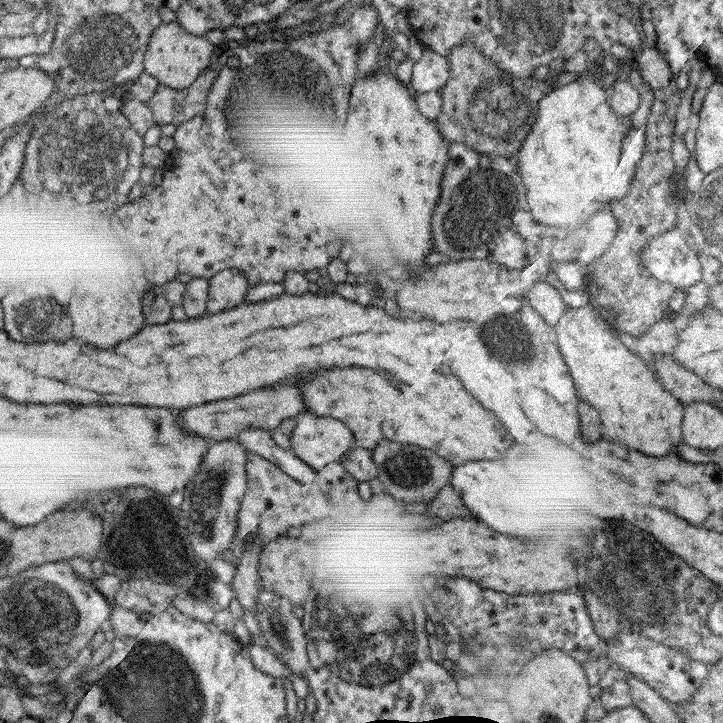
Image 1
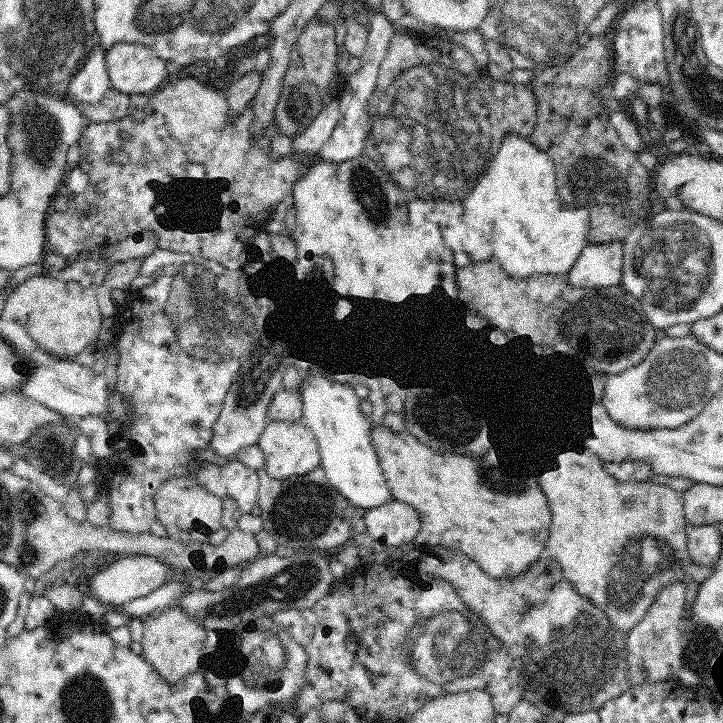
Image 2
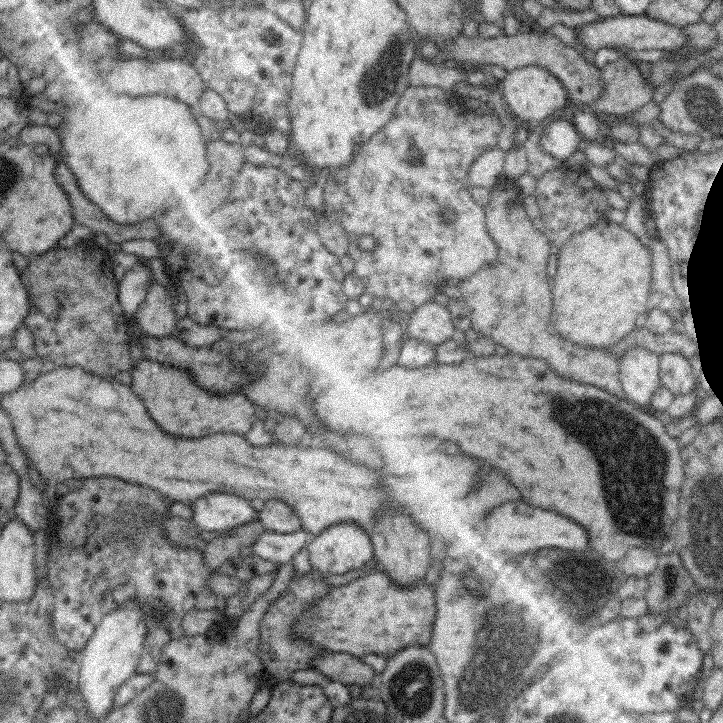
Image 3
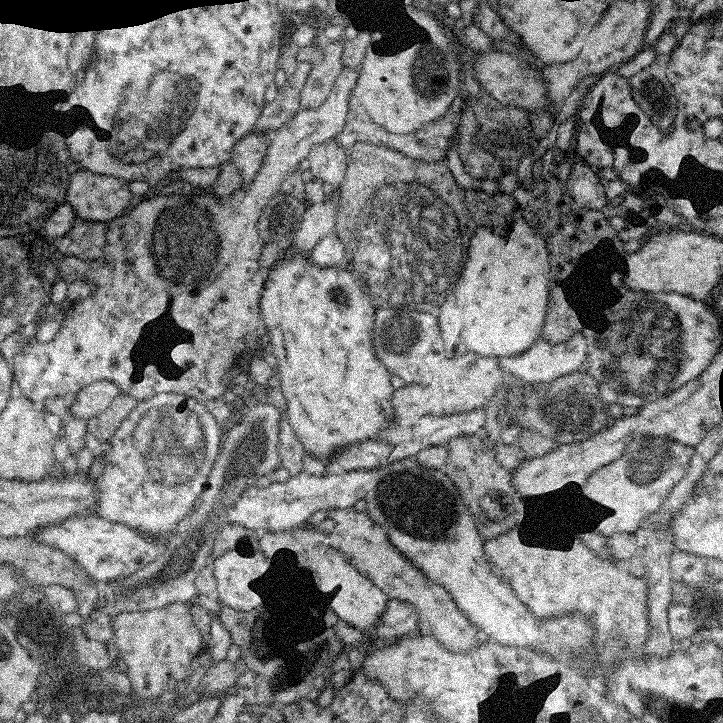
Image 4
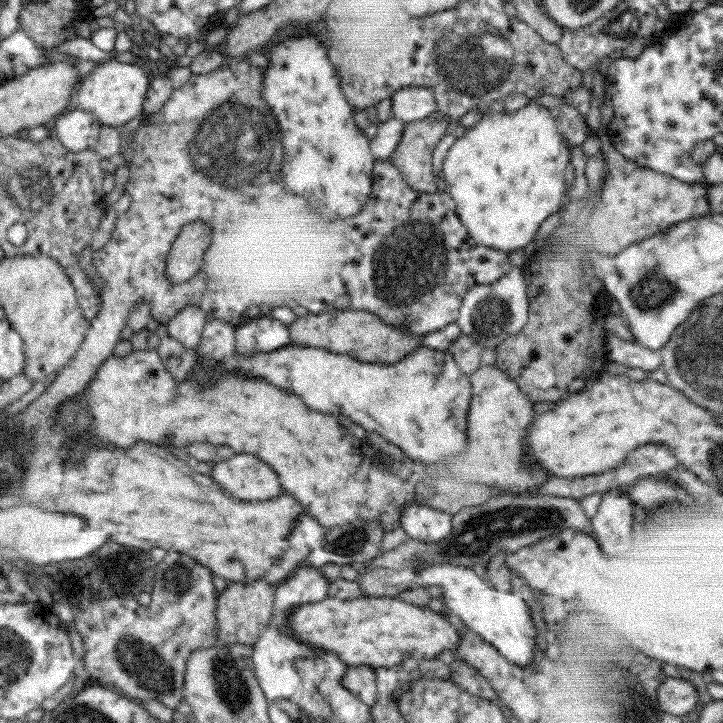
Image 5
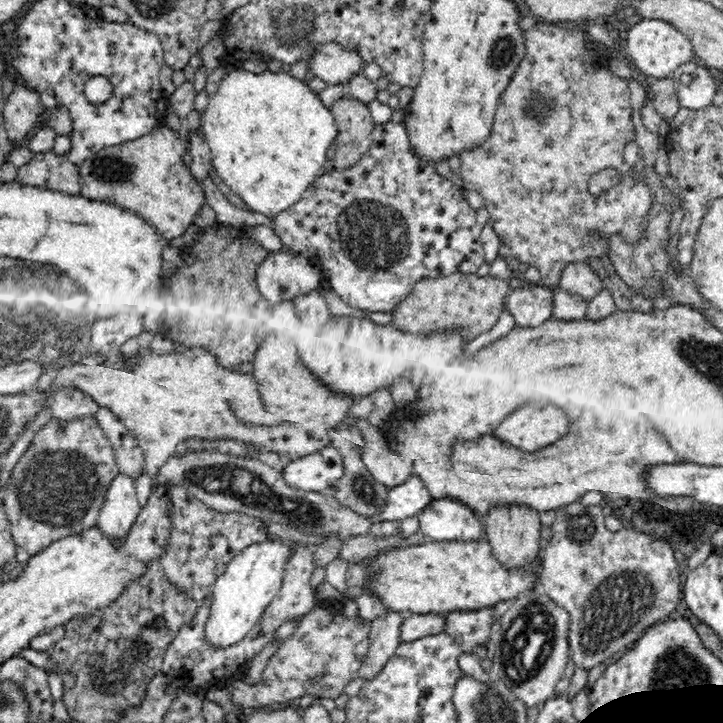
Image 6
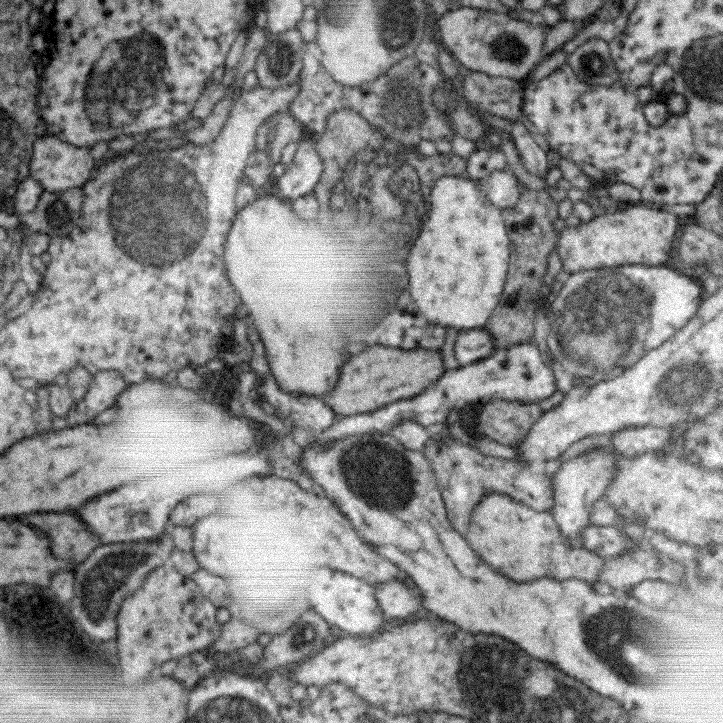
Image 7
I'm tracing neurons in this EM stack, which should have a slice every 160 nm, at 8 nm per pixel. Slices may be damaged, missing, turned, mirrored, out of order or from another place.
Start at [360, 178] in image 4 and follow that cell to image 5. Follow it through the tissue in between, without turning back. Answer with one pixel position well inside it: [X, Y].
[413, 158]

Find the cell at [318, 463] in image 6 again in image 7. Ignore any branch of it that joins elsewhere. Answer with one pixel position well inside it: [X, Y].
[398, 599]

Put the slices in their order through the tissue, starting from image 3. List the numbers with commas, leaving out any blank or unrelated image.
3, 6, 5, 1, 7, 4, 2

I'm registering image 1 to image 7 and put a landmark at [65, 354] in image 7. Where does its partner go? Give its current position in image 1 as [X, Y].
[179, 247]

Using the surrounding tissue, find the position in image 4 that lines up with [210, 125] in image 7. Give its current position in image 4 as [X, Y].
[244, 161]

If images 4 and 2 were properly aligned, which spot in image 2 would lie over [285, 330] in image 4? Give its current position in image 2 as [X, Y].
[307, 211]

